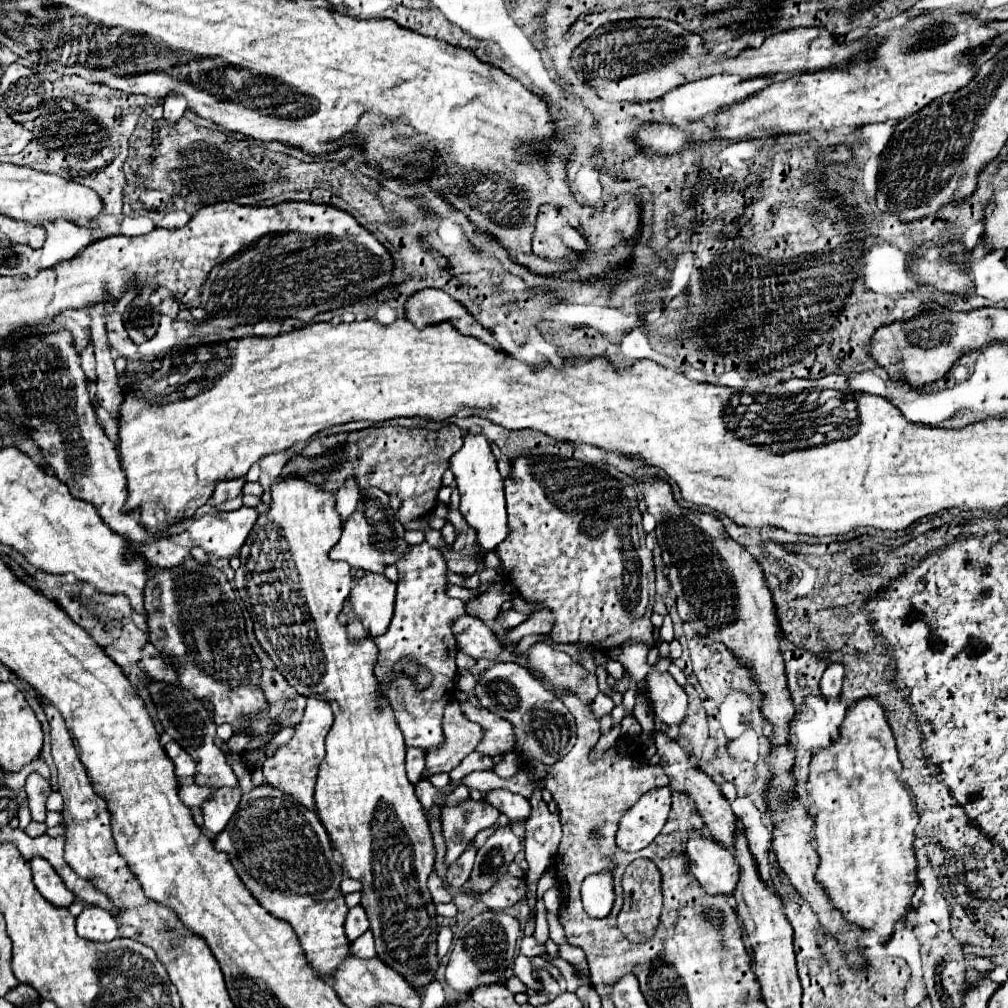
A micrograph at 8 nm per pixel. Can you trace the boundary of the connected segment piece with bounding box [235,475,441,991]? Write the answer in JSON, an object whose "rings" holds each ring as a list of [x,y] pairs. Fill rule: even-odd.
{"rings":[[[299,475],[275,479],[271,483],[269,511],[259,515],[241,547],[241,567],[235,571],[235,587],[253,619],[255,637],[277,671],[303,697],[323,699],[333,709],[335,723],[325,739],[325,759],[319,765],[315,785],[315,809],[333,847],[343,857],[343,871],[361,883],[361,907],[371,921],[377,957],[421,991],[435,981],[441,963],[437,957],[437,911],[427,889],[427,879],[435,865],[435,847],[423,805],[405,775],[403,733],[393,719],[389,703],[377,695],[377,679],[373,675],[377,647],[369,639],[361,639],[361,645],[351,645],[345,625],[337,621],[351,591],[351,567],[329,559],[329,551],[339,541],[341,531],[343,521],[335,509],[333,493],[307,483]],[[291,559],[297,571],[295,581],[291,581]]]}

